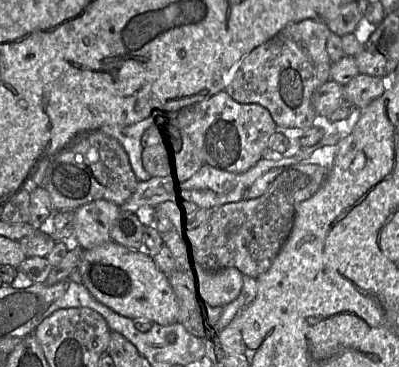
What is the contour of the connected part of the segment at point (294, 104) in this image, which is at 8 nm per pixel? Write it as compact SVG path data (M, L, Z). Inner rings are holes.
M313 19L290 23L267 42L253 49L242 61L226 92L237 102L257 103L268 109L278 127L307 129L312 126L316 112L311 103L313 92L330 79L332 61L327 52L328 25Z

